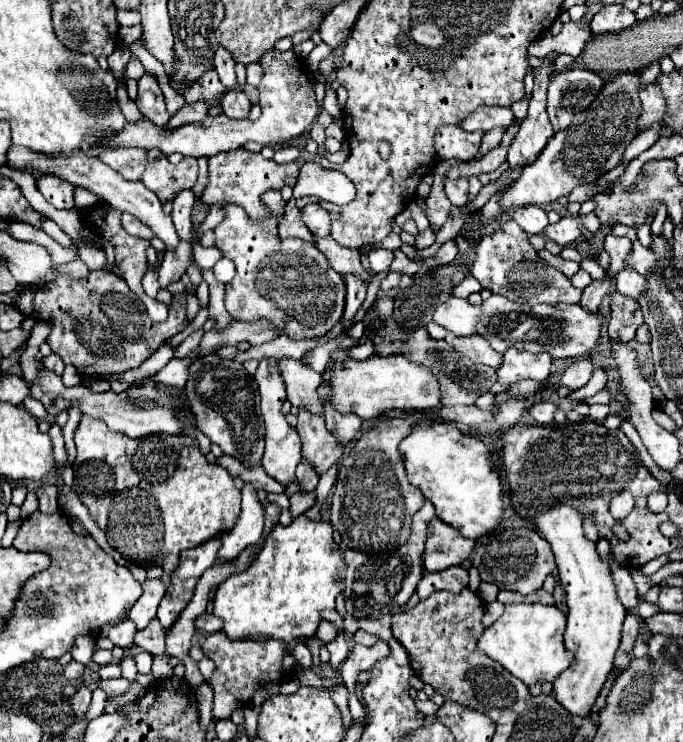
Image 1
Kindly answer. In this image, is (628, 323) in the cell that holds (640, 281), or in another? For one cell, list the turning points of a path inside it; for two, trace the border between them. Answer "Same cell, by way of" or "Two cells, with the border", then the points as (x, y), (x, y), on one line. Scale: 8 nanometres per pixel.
Two cells, with the border (613, 289), (615, 291), (618, 291), (620, 294), (623, 294), (624, 296), (636, 299)

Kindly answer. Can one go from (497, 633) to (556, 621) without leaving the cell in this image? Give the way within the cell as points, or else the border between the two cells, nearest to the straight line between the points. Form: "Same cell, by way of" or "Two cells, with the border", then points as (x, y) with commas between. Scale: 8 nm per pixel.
Same cell, by way of (527, 629)

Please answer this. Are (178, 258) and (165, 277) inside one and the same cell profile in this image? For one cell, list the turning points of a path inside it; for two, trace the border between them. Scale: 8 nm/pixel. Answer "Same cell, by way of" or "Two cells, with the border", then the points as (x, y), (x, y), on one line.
Same cell, by way of (170, 268)

